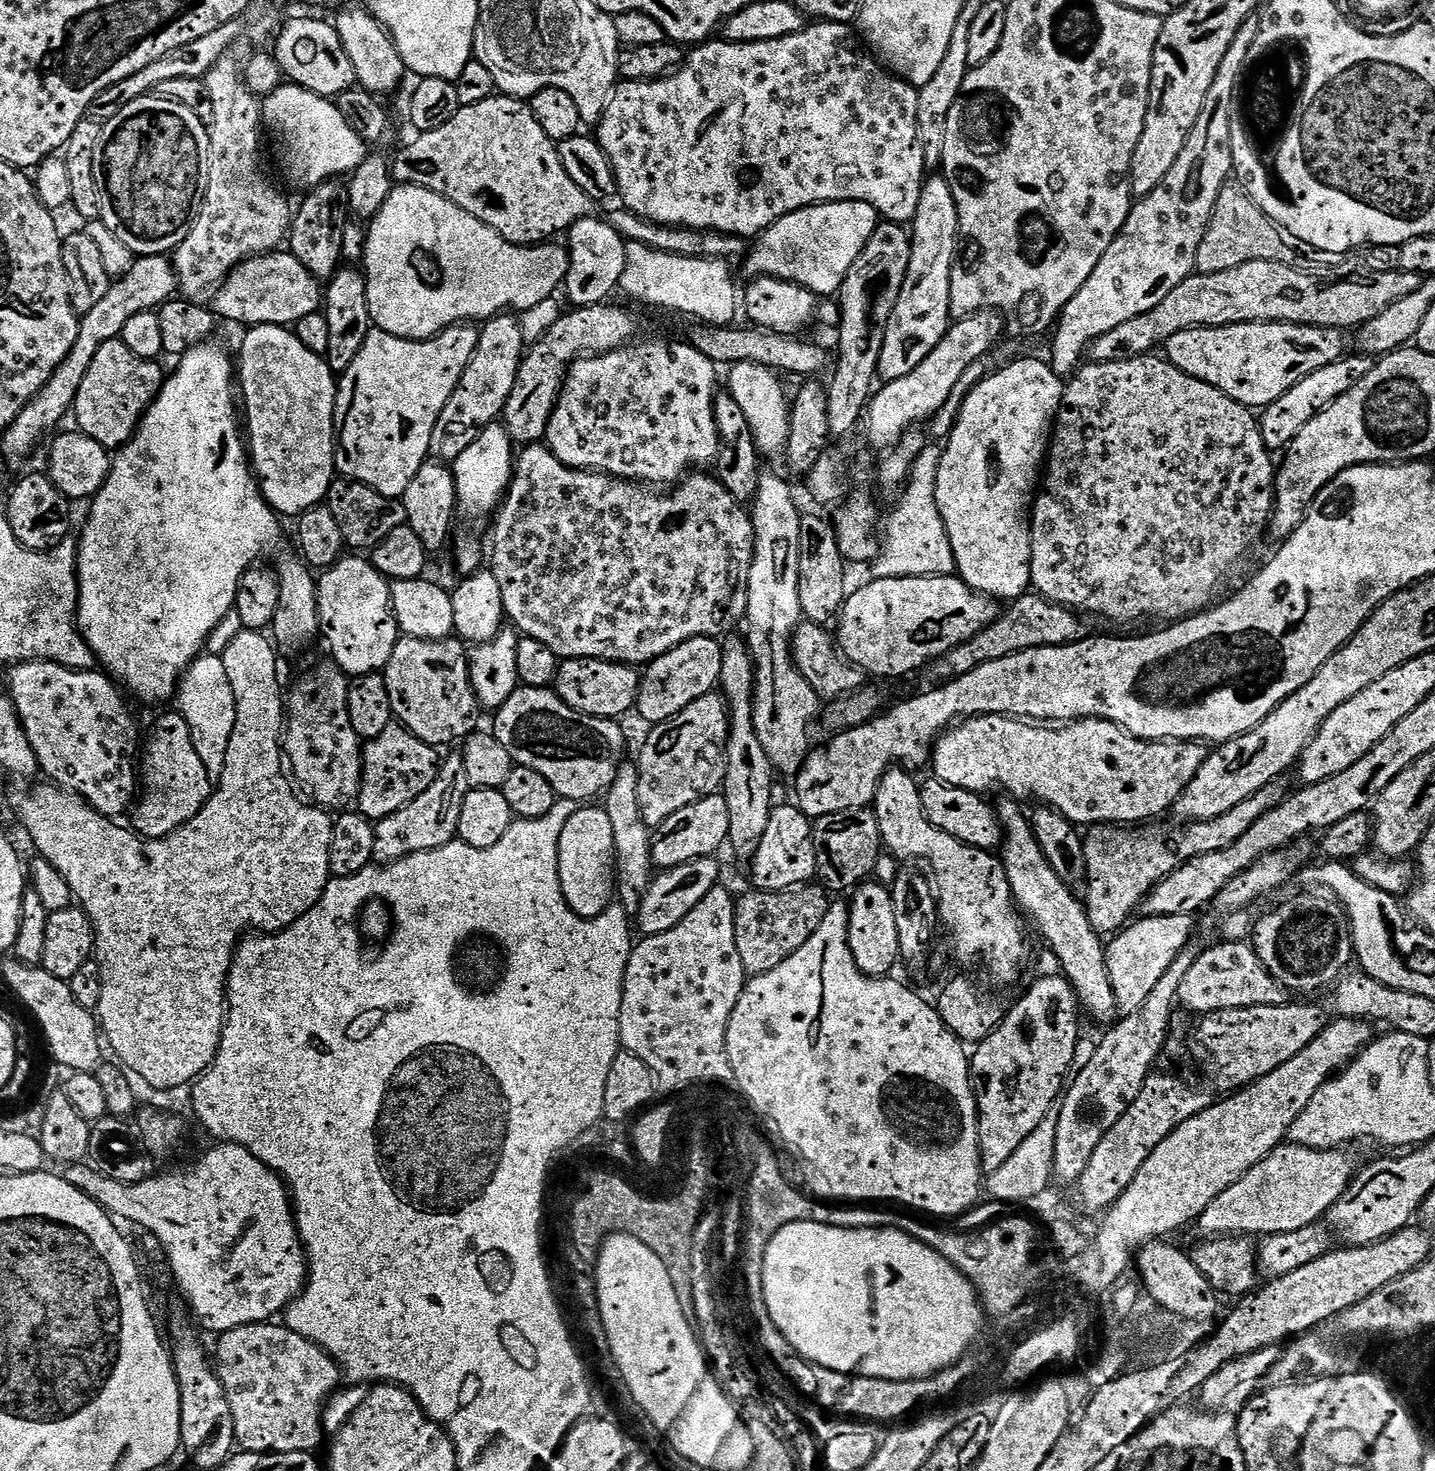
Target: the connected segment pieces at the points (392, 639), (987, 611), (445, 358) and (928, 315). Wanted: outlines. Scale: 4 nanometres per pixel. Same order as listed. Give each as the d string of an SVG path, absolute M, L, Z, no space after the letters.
M345 555L334 566L323 569L316 581L322 640L332 651L331 659L349 677L383 673L402 635L390 602L389 581L373 566L371 559L363 560L360 556L363 555Z
M959 575L950 576L911 576L910 578L882 578L881 580L869 579L869 584L864 584L860 589L849 591L848 599L844 601L844 607L840 610L838 617L838 625L840 624L840 632L838 631L838 643L841 652L846 660L851 660L861 668L869 677L872 676L908 676L911 672L916 672L920 667L931 665L933 660L944 656L952 648L958 647L962 642L966 642L970 638L974 638L974 634L978 634L986 626L990 626L990 622L994 622L998 615L998 604L991 596L984 596L981 592L976 592L965 580L960 579Z
M472 322L456 324L429 340L398 338L373 327L358 358L338 380L334 414L337 473L386 494L386 498L403 497L414 474L429 459L434 422L466 374L479 337L480 328Z
M929 175L920 191L916 216L910 221L910 266L906 270L904 289L898 294L898 302L886 326L886 342L882 342L878 373L881 381L906 378L906 374L918 370L918 362L922 362L922 358L926 358L948 333L953 319L950 314L950 274L952 265L958 260L959 230L958 206L950 186L943 175Z

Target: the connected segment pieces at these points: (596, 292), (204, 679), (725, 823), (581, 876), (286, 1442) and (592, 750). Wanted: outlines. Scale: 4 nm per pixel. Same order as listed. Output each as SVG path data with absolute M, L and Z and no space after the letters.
M593 214L582 218L566 233L569 262L566 292L568 288L569 305L578 308L605 303L611 297L608 295L619 289L622 270L626 268L628 244L607 219L600 217L599 220L598 216Z
M201 654L184 672L180 680L180 687L174 697L175 707L179 714L191 727L190 736L194 742L194 748L206 768L206 774L212 782L219 780L222 774L222 766L226 766L226 750L230 750L230 734L234 734L234 722L236 721L236 707L234 706L234 690L230 690L230 678L226 674L223 656Z
M723 794L703 796L698 802L686 806L677 812L669 812L663 817L660 829L655 829L652 837L652 863L657 869L677 868L686 862L694 862L694 858L716 856L719 848L726 844L730 830L730 809L726 807L726 798Z
M577 807L576 813L568 819L562 830L558 874L563 896L567 905L579 917L592 920L602 914L613 903L615 897L616 851L614 850L614 829L610 827L607 807Z
M280 1322L247 1324L219 1333L214 1352L214 1367L222 1382L230 1414L234 1418L234 1434L241 1452L310 1452L321 1447L324 1435L324 1409L330 1397L341 1387L342 1369L335 1358L314 1342L294 1334Z
M517 686L514 694L506 698L504 705L495 709L496 721L490 725L493 736L510 750L513 765L530 770L538 770L550 786L554 786L557 797L562 800L577 802L592 802L596 795L607 793L609 786L625 763L624 732L619 728L615 719L607 720L601 716L582 714L566 702L562 702L560 695L552 688L525 688Z

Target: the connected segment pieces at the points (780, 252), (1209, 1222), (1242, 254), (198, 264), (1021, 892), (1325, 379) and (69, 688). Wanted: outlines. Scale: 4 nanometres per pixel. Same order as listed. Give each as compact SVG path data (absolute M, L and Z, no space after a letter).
M839 200L833 204L815 204L809 208L800 208L797 212L791 212L783 216L778 222L774 222L751 245L750 251L743 257L744 272L748 278L757 276L773 276L775 280L788 280L791 284L801 284L809 288L817 298L832 298L837 295L846 278L850 274L850 266L858 259L858 254L870 242L870 234L874 234L876 225L881 223L880 213L874 210L866 202L857 200Z
M1285 1142L1279 1144L1275 1150L1262 1162L1258 1162L1238 1182L1234 1182L1206 1210L1201 1214L1198 1227L1208 1238L1220 1238L1226 1236L1246 1236L1249 1238L1273 1236L1283 1232L1293 1232L1302 1230L1302 1226L1310 1226L1323 1221L1342 1198L1342 1194L1347 1190L1348 1183L1352 1181L1358 1171L1358 1164L1352 1161L1352 1156L1344 1148L1307 1148L1301 1144Z
M1226 186L1218 194L1202 246L1198 246L1196 272L1218 274L1218 270L1234 270L1242 262L1282 262L1296 268L1308 268L1309 253L1289 238L1239 186Z
M227 54L221 57L203 78L206 90L210 94L210 102L214 106L208 129L213 158L210 162L210 179L206 181L206 198L190 234L182 238L182 242L170 256L176 271L179 291L187 299L195 301L211 297L243 260L248 260L251 256L263 256L265 252L277 251L287 241L294 215L293 205L288 205L287 198L268 181L268 176L260 165L262 104L257 93L251 92L245 86L241 61L236 61L233 56Z
M1004 798L996 806L1003 832L1000 857L1007 881L1010 882L1013 901L1026 916L1028 914L1034 920L1041 938L1048 943L1049 950L1060 963L1059 971L1072 983L1081 1009L1087 1015L1089 1012L1103 1026L1111 1025L1117 1019L1118 1009L1114 986L1110 982L1105 941L1101 933L1094 930L1083 899L1058 874L1054 874L1050 862L1046 862L1046 854L1042 854L1032 823L1021 808L1021 803L1011 798Z
M1345 354L1340 359L1330 362L1330 366L1322 366L1322 370L1314 370L1314 374L1306 374L1302 382L1290 386L1290 390L1286 390L1282 398L1278 398L1269 408L1259 413L1260 433L1269 452L1276 454L1287 449L1298 434L1298 430L1302 430L1302 426L1306 426L1306 422L1310 422L1312 416L1317 416L1322 410L1326 410L1330 402L1342 398L1342 394L1346 394L1350 386L1358 386L1358 382L1362 382L1362 378L1370 374L1374 363L1373 357L1355 355Z
M49 660L17 664L9 672L12 673L8 676L7 687L12 693L12 701L26 736L34 746L41 773L68 792L77 792L103 816L120 818L128 807L129 811L138 796L138 749L142 744L142 735L136 725L136 716L128 705L129 697L122 691L121 685L103 671L79 672Z

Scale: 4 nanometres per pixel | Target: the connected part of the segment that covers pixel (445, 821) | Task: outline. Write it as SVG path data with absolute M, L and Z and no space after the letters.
M445 755L434 782L430 782L430 790L422 790L422 794L418 794L414 802L402 806L402 810L375 821L373 861L380 866L393 864L410 854L453 843L458 836L458 818L462 818L462 802L466 802L469 791L463 755Z

